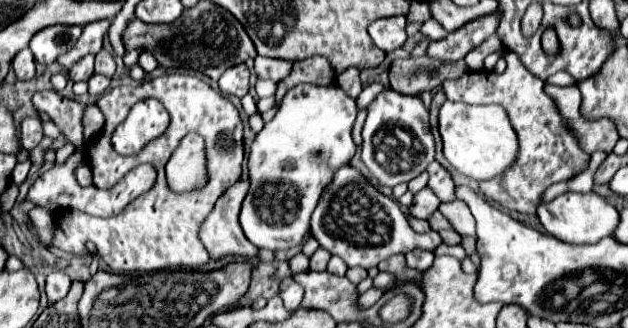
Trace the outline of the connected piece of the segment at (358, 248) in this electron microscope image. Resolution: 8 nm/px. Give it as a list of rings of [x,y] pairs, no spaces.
[[[349,163],[335,169],[331,183],[325,187],[311,217],[311,235],[323,249],[327,249],[331,255],[341,257],[349,267],[363,269],[377,267],[379,261],[395,253],[407,253],[411,249],[435,251],[443,243],[437,231],[429,231],[423,235],[415,233],[409,227],[407,217],[399,209],[397,201],[377,191],[371,181]]]

